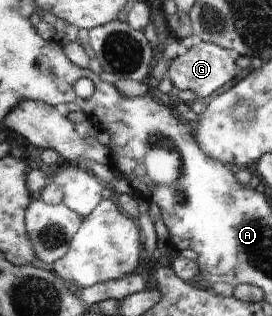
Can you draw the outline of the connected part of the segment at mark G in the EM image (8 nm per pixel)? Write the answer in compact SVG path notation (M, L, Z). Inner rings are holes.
M201 41L187 49L184 54L178 55L167 68L166 77L169 77L175 91L191 90L197 98L208 98L219 88L222 88L230 78L236 74L236 60L224 47Z

